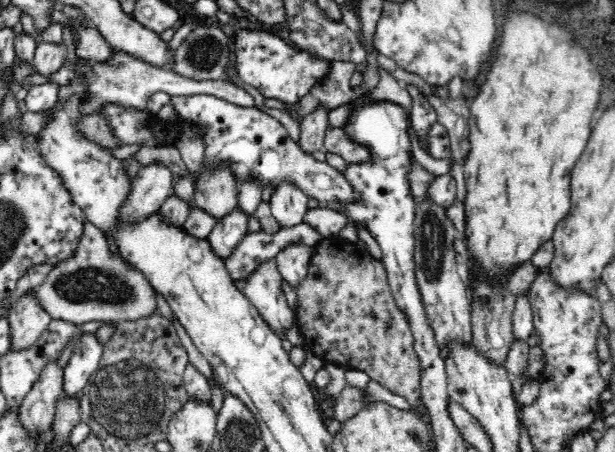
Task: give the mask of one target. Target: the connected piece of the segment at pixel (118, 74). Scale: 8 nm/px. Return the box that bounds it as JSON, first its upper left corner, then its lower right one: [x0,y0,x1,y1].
[82,52,255,116]

